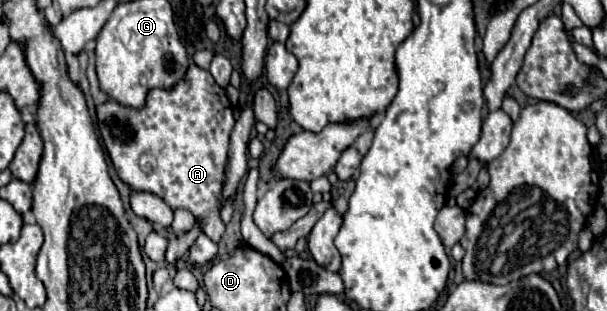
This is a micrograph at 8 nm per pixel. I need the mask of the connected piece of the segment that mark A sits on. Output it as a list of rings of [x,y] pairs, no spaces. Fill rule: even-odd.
[[[192,64],[192,68],[188,68],[188,76],[184,76],[184,80],[176,88],[148,92],[146,106],[140,112],[136,112],[134,108],[124,108],[116,102],[104,102],[96,108],[96,114],[98,114],[98,128],[102,134],[104,146],[108,150],[108,156],[120,180],[134,190],[146,190],[146,192],[158,194],[160,198],[166,200],[166,204],[172,210],[176,208],[190,210],[196,218],[204,220],[206,236],[214,242],[220,242],[224,234],[224,224],[220,218],[216,218],[218,196],[224,182],[228,140],[234,128],[234,114],[232,114],[232,106],[226,96],[226,90],[214,82],[212,74]],[[144,154],[150,154],[156,160],[156,164],[148,172],[140,168],[140,156]]]

